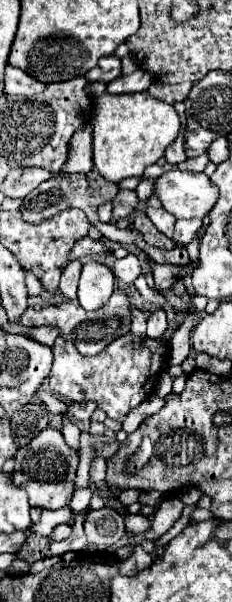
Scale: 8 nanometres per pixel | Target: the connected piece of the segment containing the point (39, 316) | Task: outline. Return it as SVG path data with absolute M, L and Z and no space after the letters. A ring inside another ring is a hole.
M114 291L106 307L100 307L96 311L84 311L78 301L62 301L62 303L46 303L40 297L30 297L28 307L24 315L18 319L18 325L24 327L36 327L36 325L48 325L48 327L60 327L60 335L76 345L76 349L82 355L96 355L100 353L110 341L126 335L130 331L132 323L132 303L124 291Z

